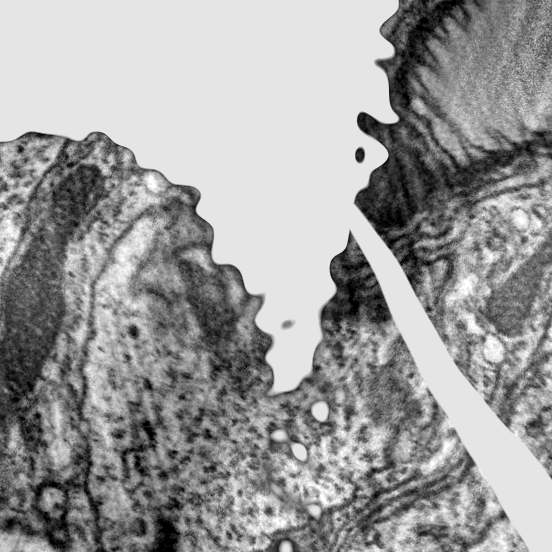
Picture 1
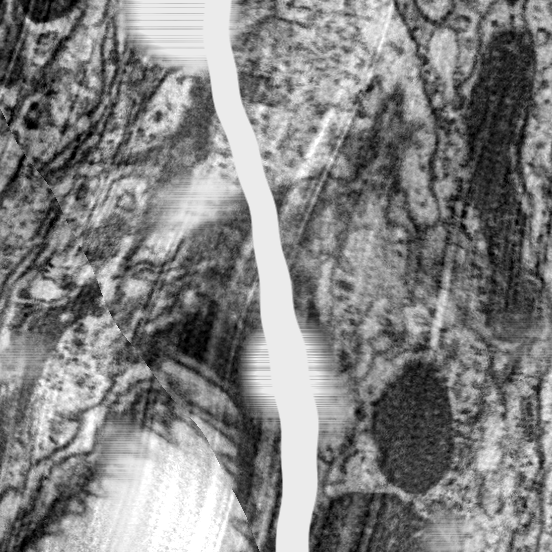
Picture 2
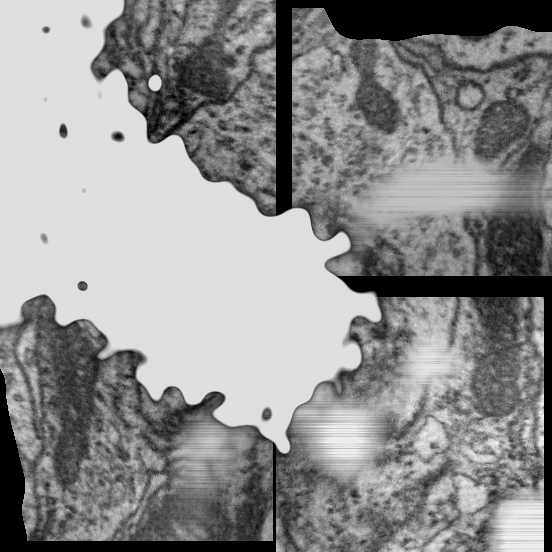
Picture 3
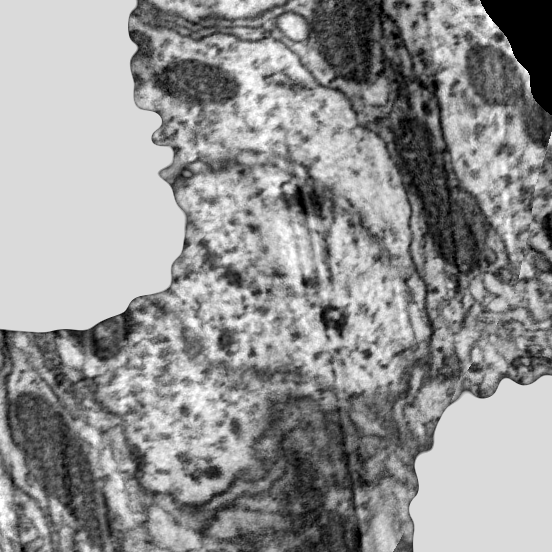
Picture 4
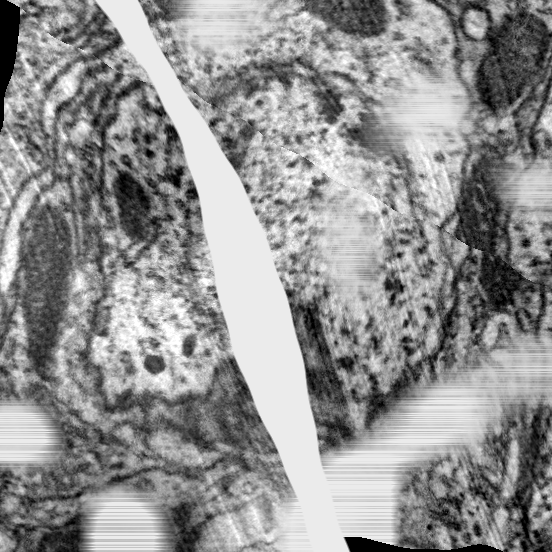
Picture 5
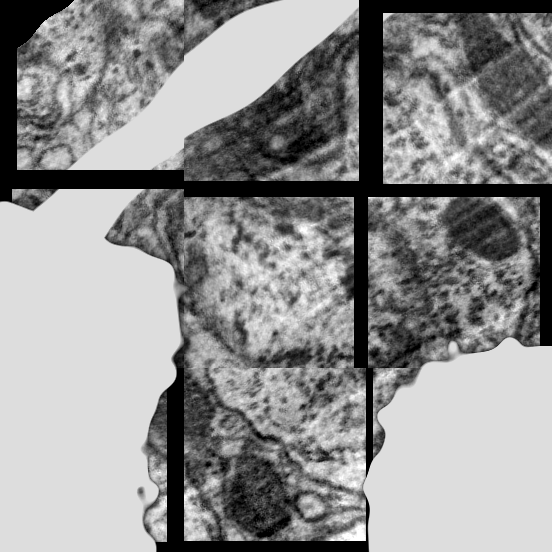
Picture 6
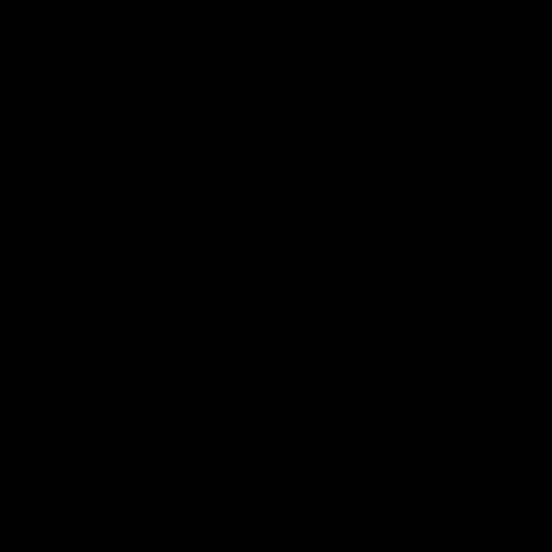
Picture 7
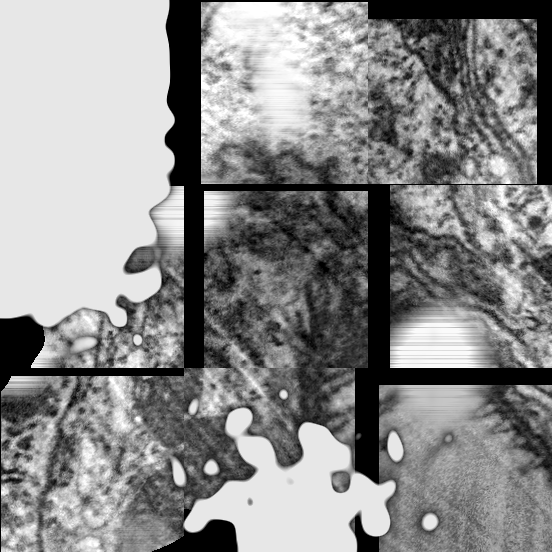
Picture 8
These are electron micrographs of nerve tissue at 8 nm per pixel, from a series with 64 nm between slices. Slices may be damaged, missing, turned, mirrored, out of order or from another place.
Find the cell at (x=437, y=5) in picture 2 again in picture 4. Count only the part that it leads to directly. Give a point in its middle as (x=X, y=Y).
(x=292, y=25)

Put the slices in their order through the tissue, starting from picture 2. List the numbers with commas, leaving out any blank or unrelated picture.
2, 8, 1, 3, 6, 4, 5

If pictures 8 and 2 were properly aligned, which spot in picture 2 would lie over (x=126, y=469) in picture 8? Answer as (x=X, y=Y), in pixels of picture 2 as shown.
(x=456, y=505)

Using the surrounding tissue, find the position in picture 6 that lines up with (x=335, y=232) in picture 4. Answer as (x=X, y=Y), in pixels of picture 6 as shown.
(x=265, y=344)

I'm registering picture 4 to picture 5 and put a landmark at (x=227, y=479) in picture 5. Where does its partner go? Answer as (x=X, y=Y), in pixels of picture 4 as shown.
(x=342, y=526)

